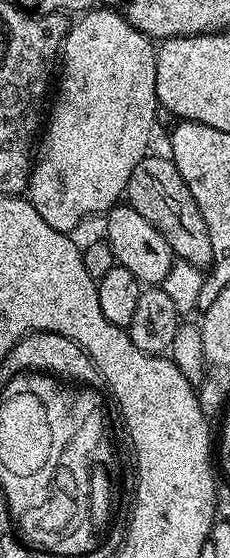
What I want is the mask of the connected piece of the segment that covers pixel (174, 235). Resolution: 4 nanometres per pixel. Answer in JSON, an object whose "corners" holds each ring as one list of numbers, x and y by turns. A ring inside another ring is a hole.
{"corners":[[149,153,142,161,138,161,138,165,134,165,134,173,130,173,128,182,126,203,142,213,142,217,146,217,146,221,150,221,150,225,154,225,154,229,158,229,158,233,166,237,166,245,170,245,177,260,188,262,199,269,211,264,210,233,198,209,198,201,194,201,194,193,190,193,186,181,182,181,182,173,178,173,167,154]]}

